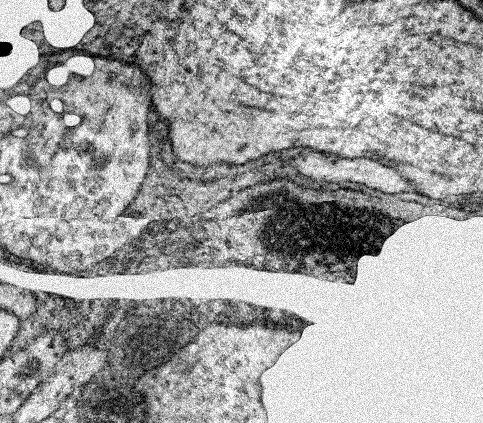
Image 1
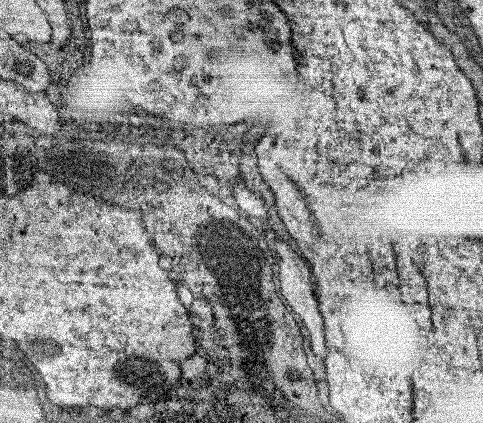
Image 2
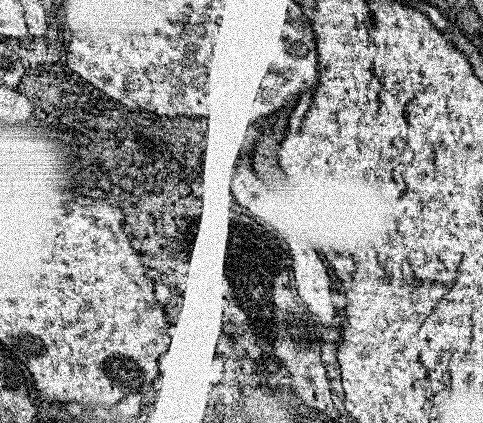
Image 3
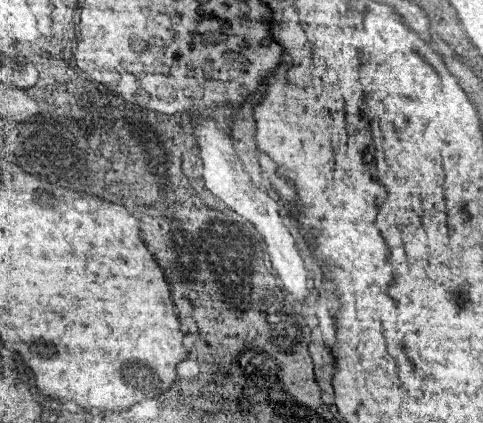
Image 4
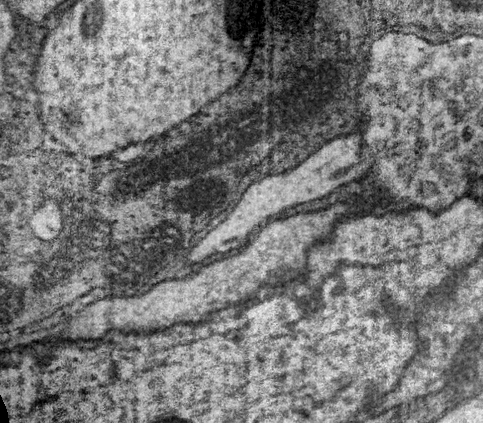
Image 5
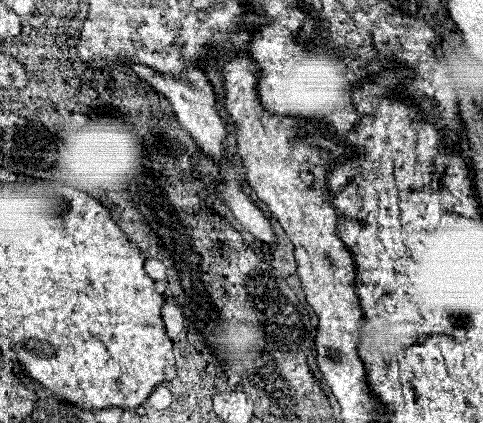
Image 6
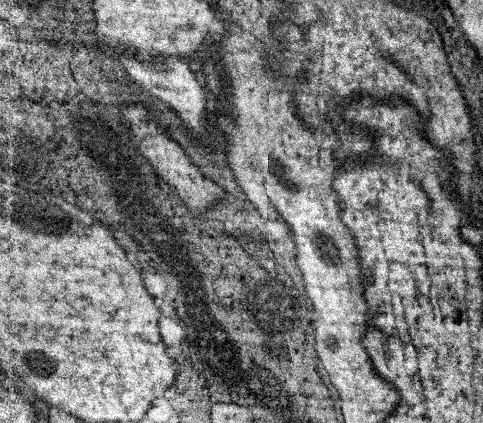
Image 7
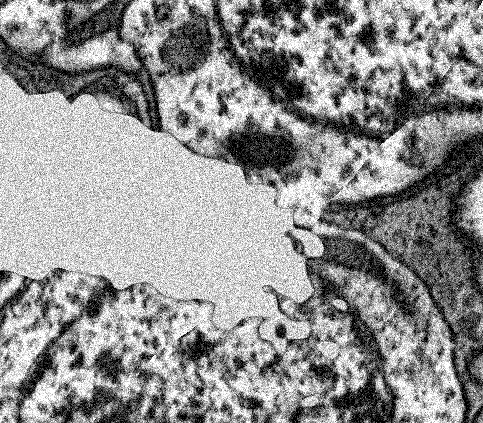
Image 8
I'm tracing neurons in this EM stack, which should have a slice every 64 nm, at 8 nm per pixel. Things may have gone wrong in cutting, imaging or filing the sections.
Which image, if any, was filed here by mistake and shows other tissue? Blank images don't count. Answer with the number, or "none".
8

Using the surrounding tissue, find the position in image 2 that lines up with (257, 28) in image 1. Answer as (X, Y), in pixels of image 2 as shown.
(400, 167)

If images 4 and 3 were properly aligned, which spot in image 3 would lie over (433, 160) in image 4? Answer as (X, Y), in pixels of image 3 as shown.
(448, 164)

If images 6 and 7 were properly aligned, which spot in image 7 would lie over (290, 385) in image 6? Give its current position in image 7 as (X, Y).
(292, 399)

